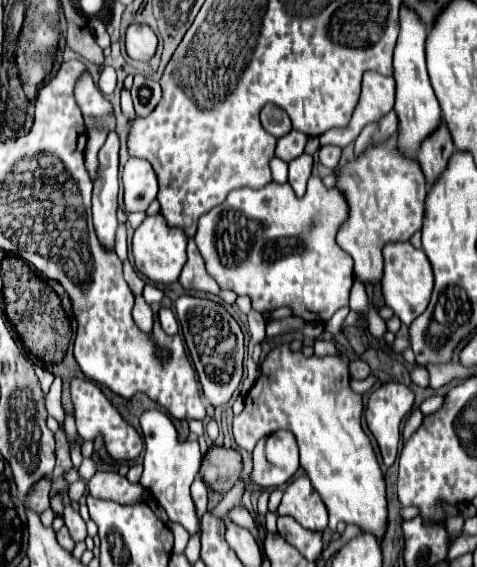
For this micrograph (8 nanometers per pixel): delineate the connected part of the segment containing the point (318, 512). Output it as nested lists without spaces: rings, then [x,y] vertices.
[[[307,475],[295,477],[287,483],[279,505],[279,515],[291,515],[295,521],[309,529],[323,531],[327,527],[327,507],[319,493],[313,489]]]

